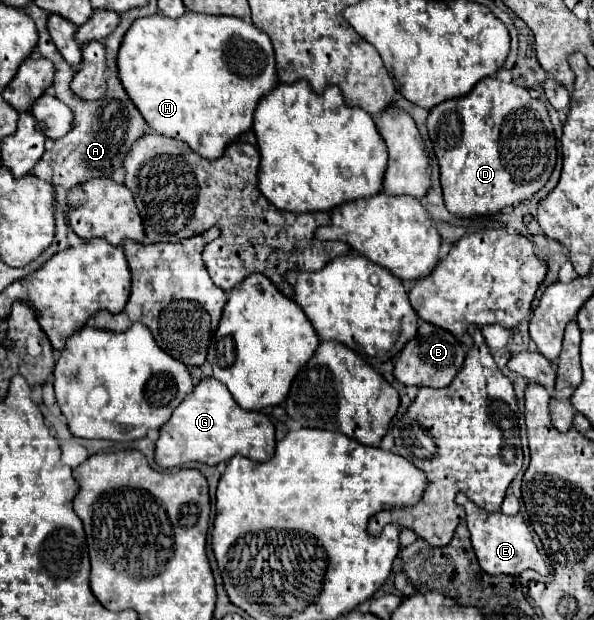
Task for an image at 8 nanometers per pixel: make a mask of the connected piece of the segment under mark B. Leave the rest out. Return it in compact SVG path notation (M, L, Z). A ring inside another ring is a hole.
M423 322L417 330L417 336L407 342L401 350L399 358L395 360L393 376L405 386L431 386L431 388L445 388L453 382L465 362L465 348L463 344L447 330Z

